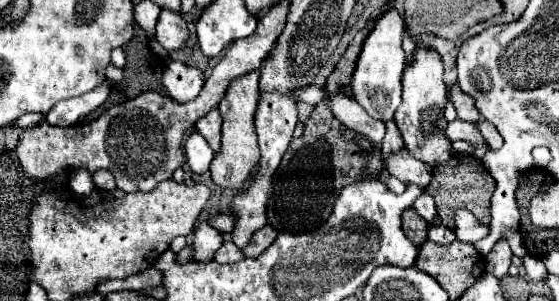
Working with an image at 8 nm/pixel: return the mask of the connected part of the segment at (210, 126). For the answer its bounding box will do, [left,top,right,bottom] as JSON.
[195,109,221,151]

